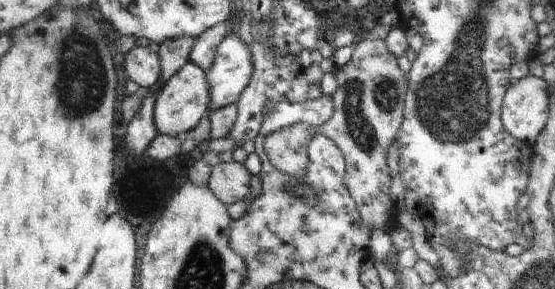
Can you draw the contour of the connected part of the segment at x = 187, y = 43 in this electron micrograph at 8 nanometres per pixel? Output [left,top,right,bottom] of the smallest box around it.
[157,38,194,83]

